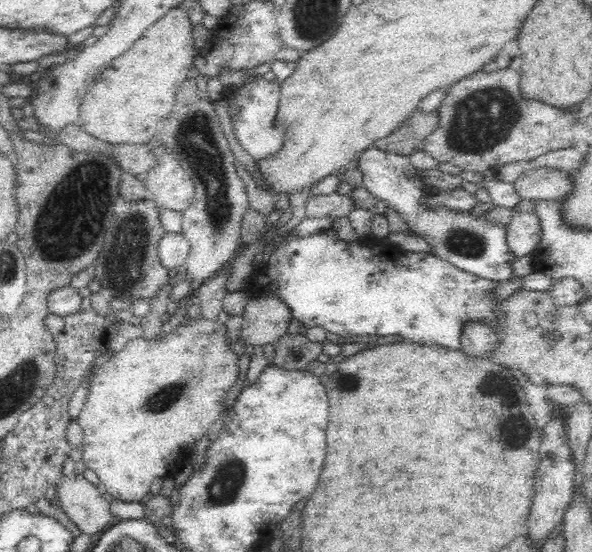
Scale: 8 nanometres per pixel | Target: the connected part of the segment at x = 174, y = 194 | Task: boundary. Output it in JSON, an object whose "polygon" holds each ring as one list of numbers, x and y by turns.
{"polygon":[[156,140,151,141,151,150,157,165,142,176,148,197,155,199,159,207,183,212,195,195,195,186,189,173]]}

